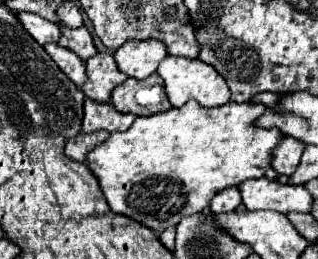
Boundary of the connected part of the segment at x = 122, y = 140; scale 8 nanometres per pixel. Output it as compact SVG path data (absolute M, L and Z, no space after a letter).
M190 100L180 108L170 108L168 112L158 112L148 118L136 118L124 132L112 132L104 144L88 152L86 164L98 178L104 198L114 212L124 214L160 234L162 230L176 226L182 216L208 208L210 200L218 192L230 186L240 186L244 180L260 178L268 168L272 168L272 148L276 148L284 136L276 128L260 128L254 124L266 110L268 108L264 104L252 102L228 102L220 108L204 108L196 100Z

